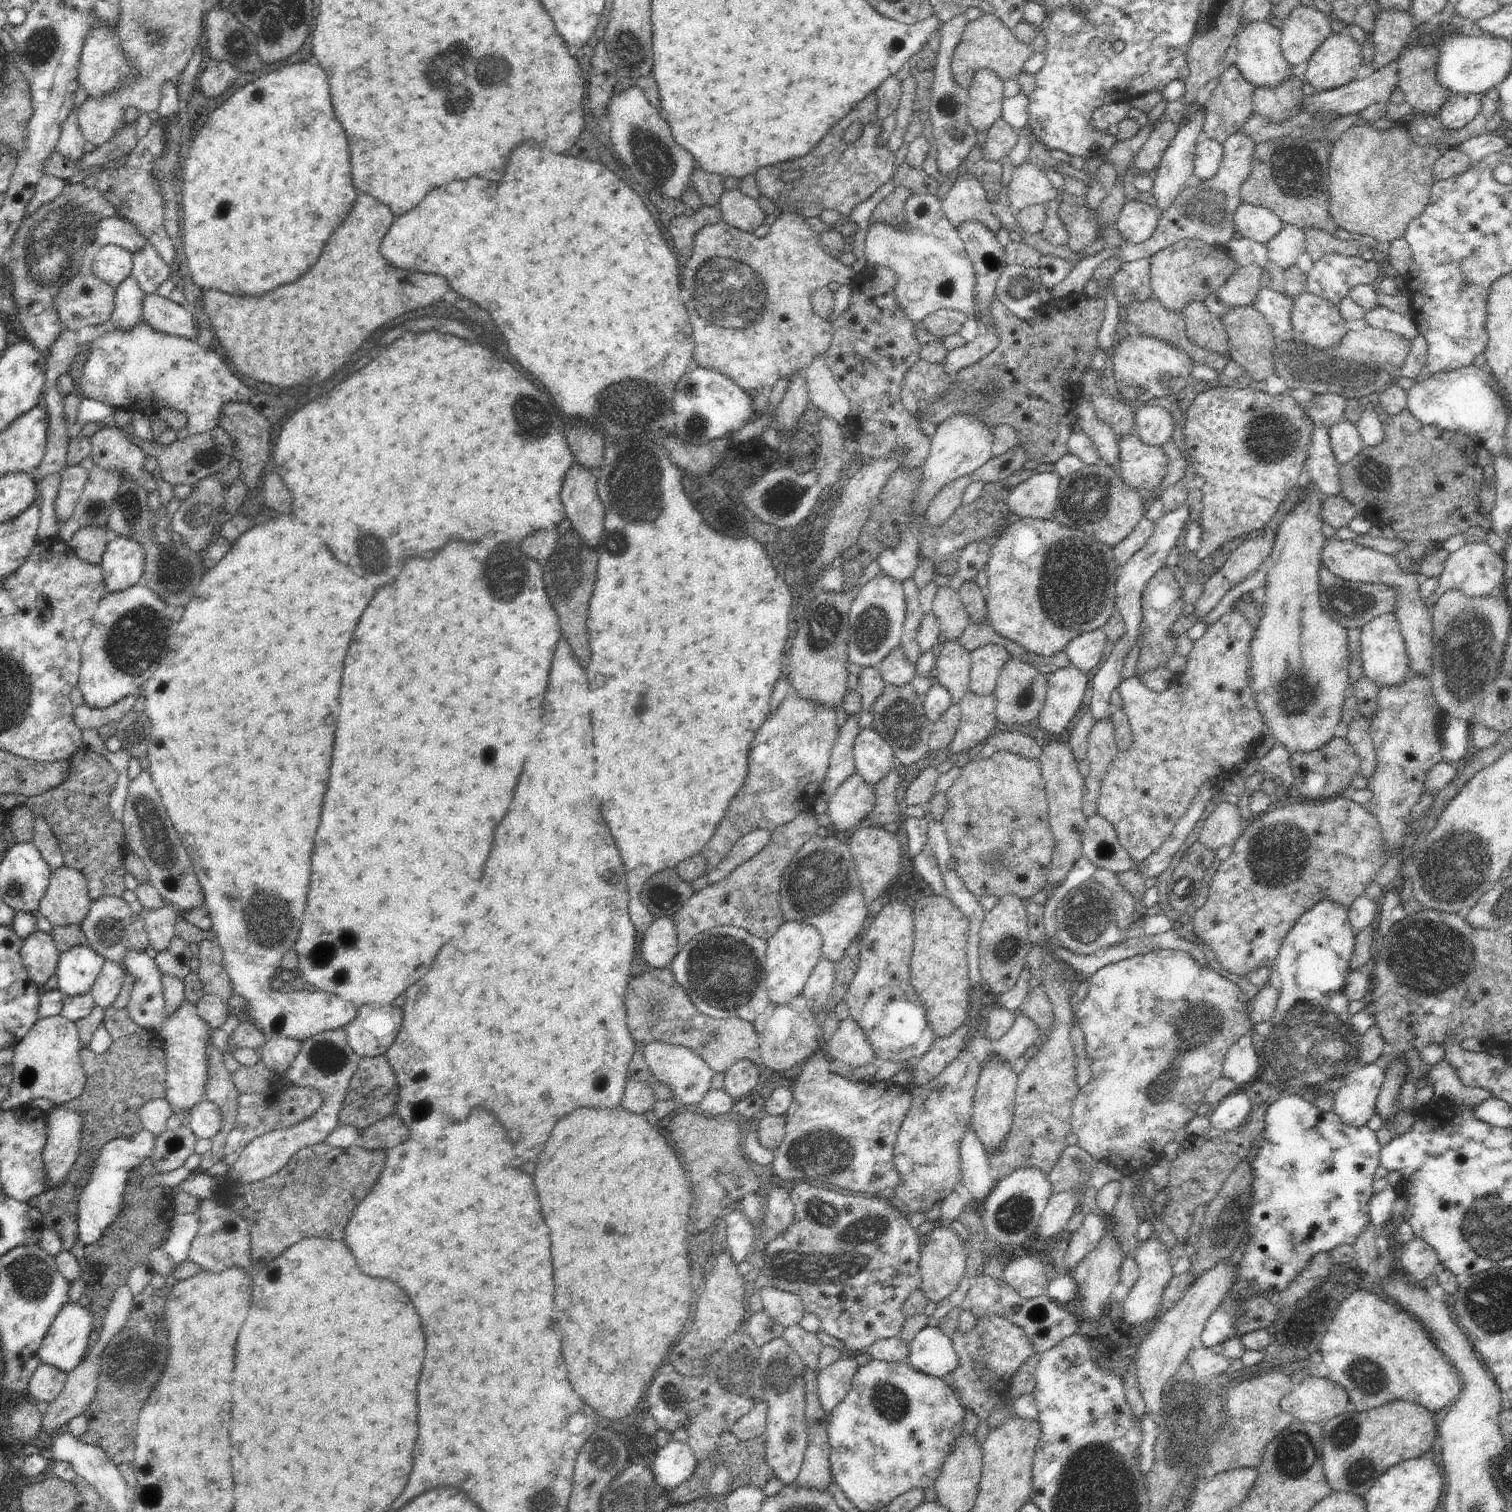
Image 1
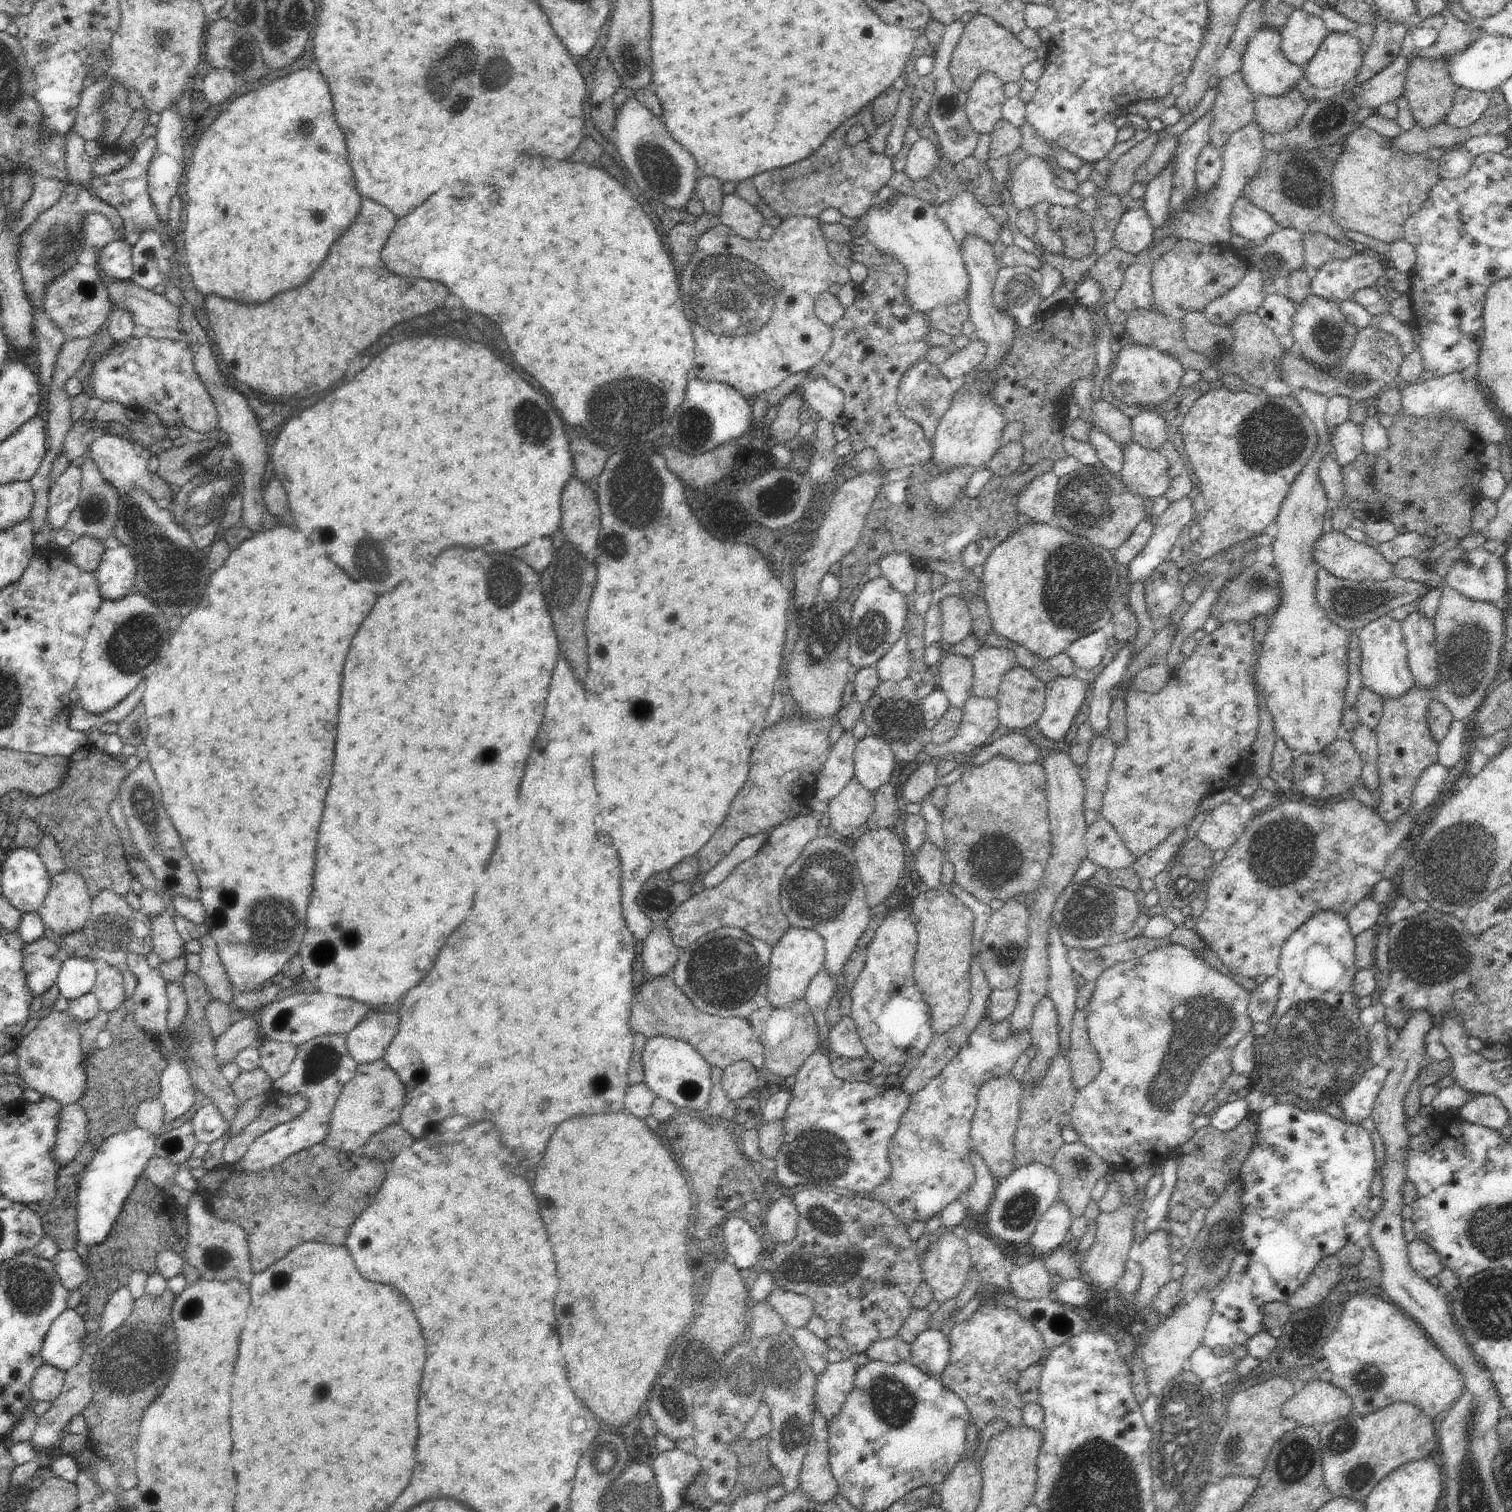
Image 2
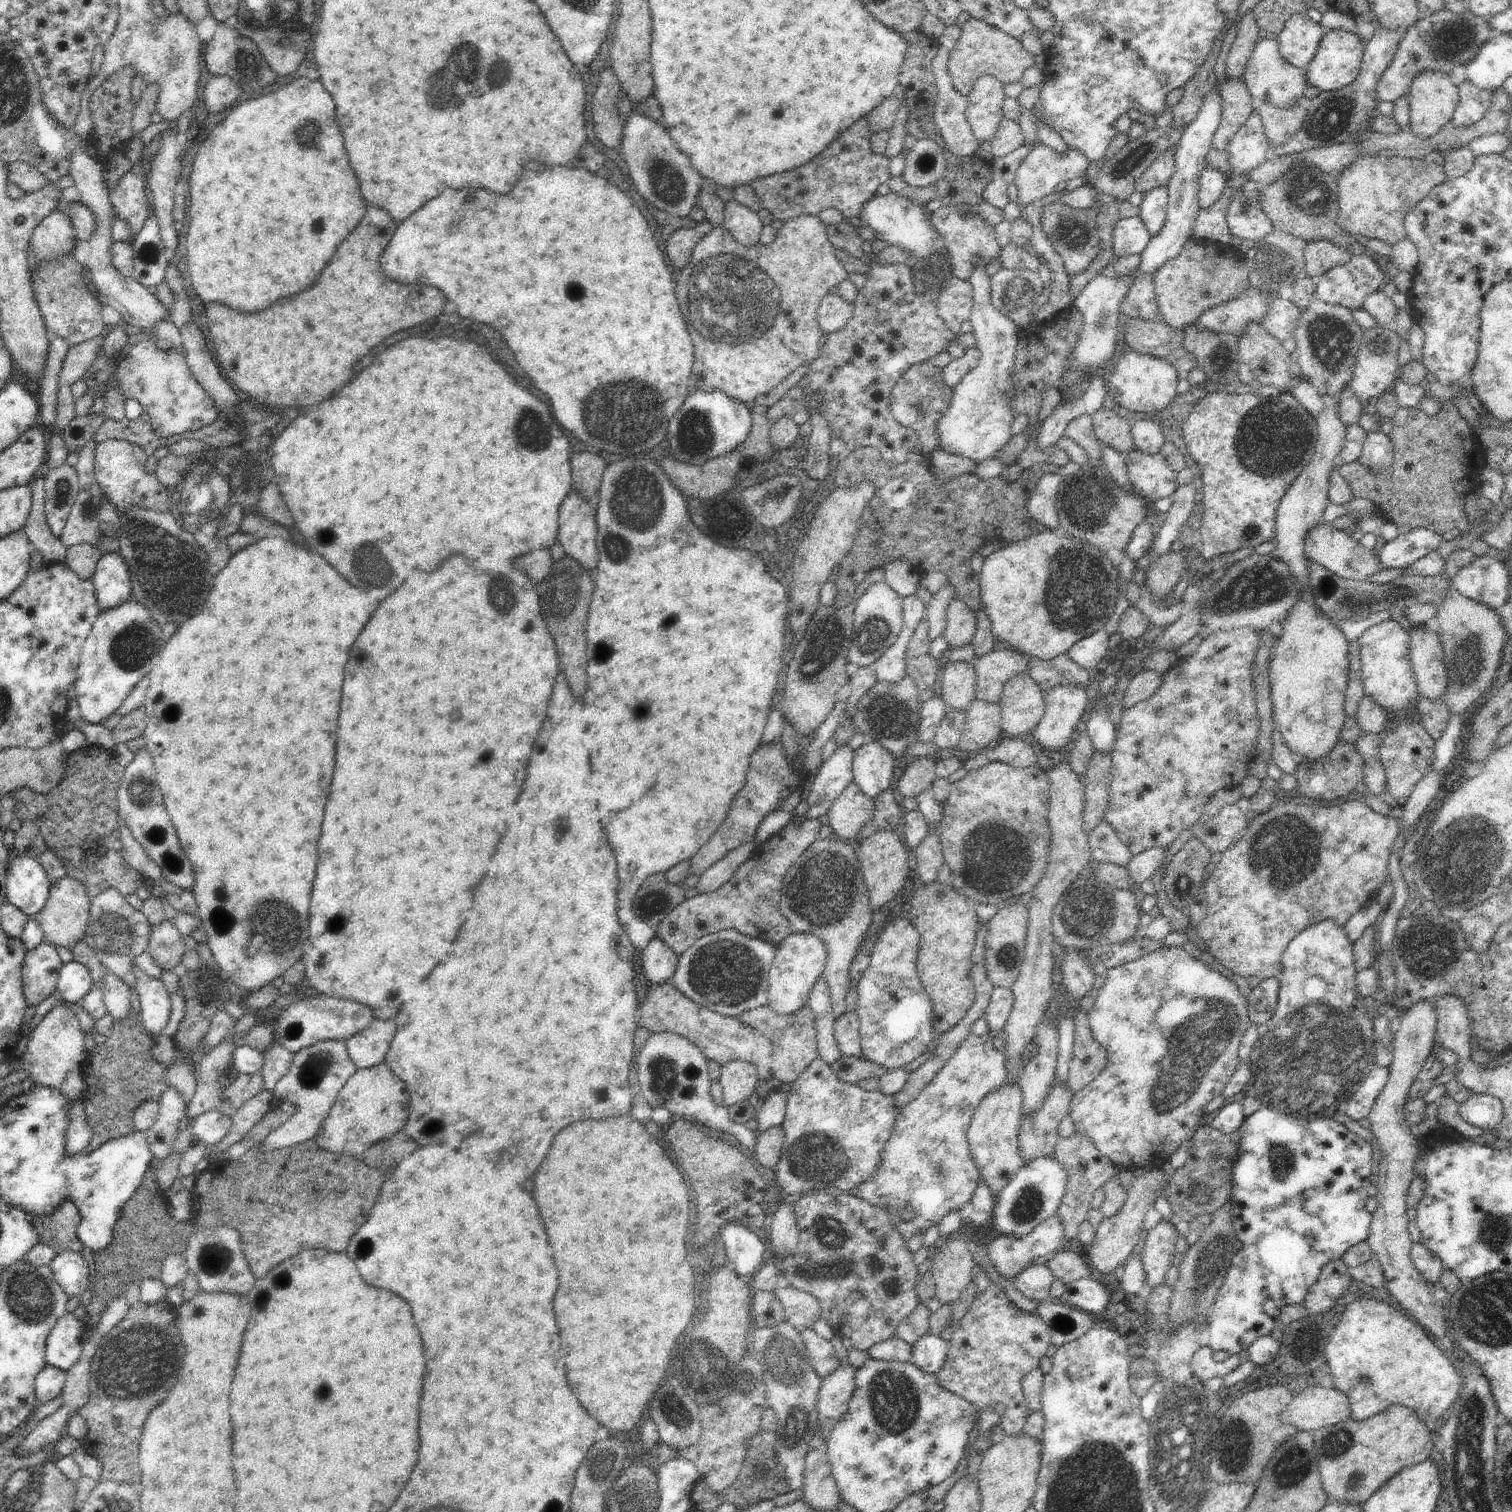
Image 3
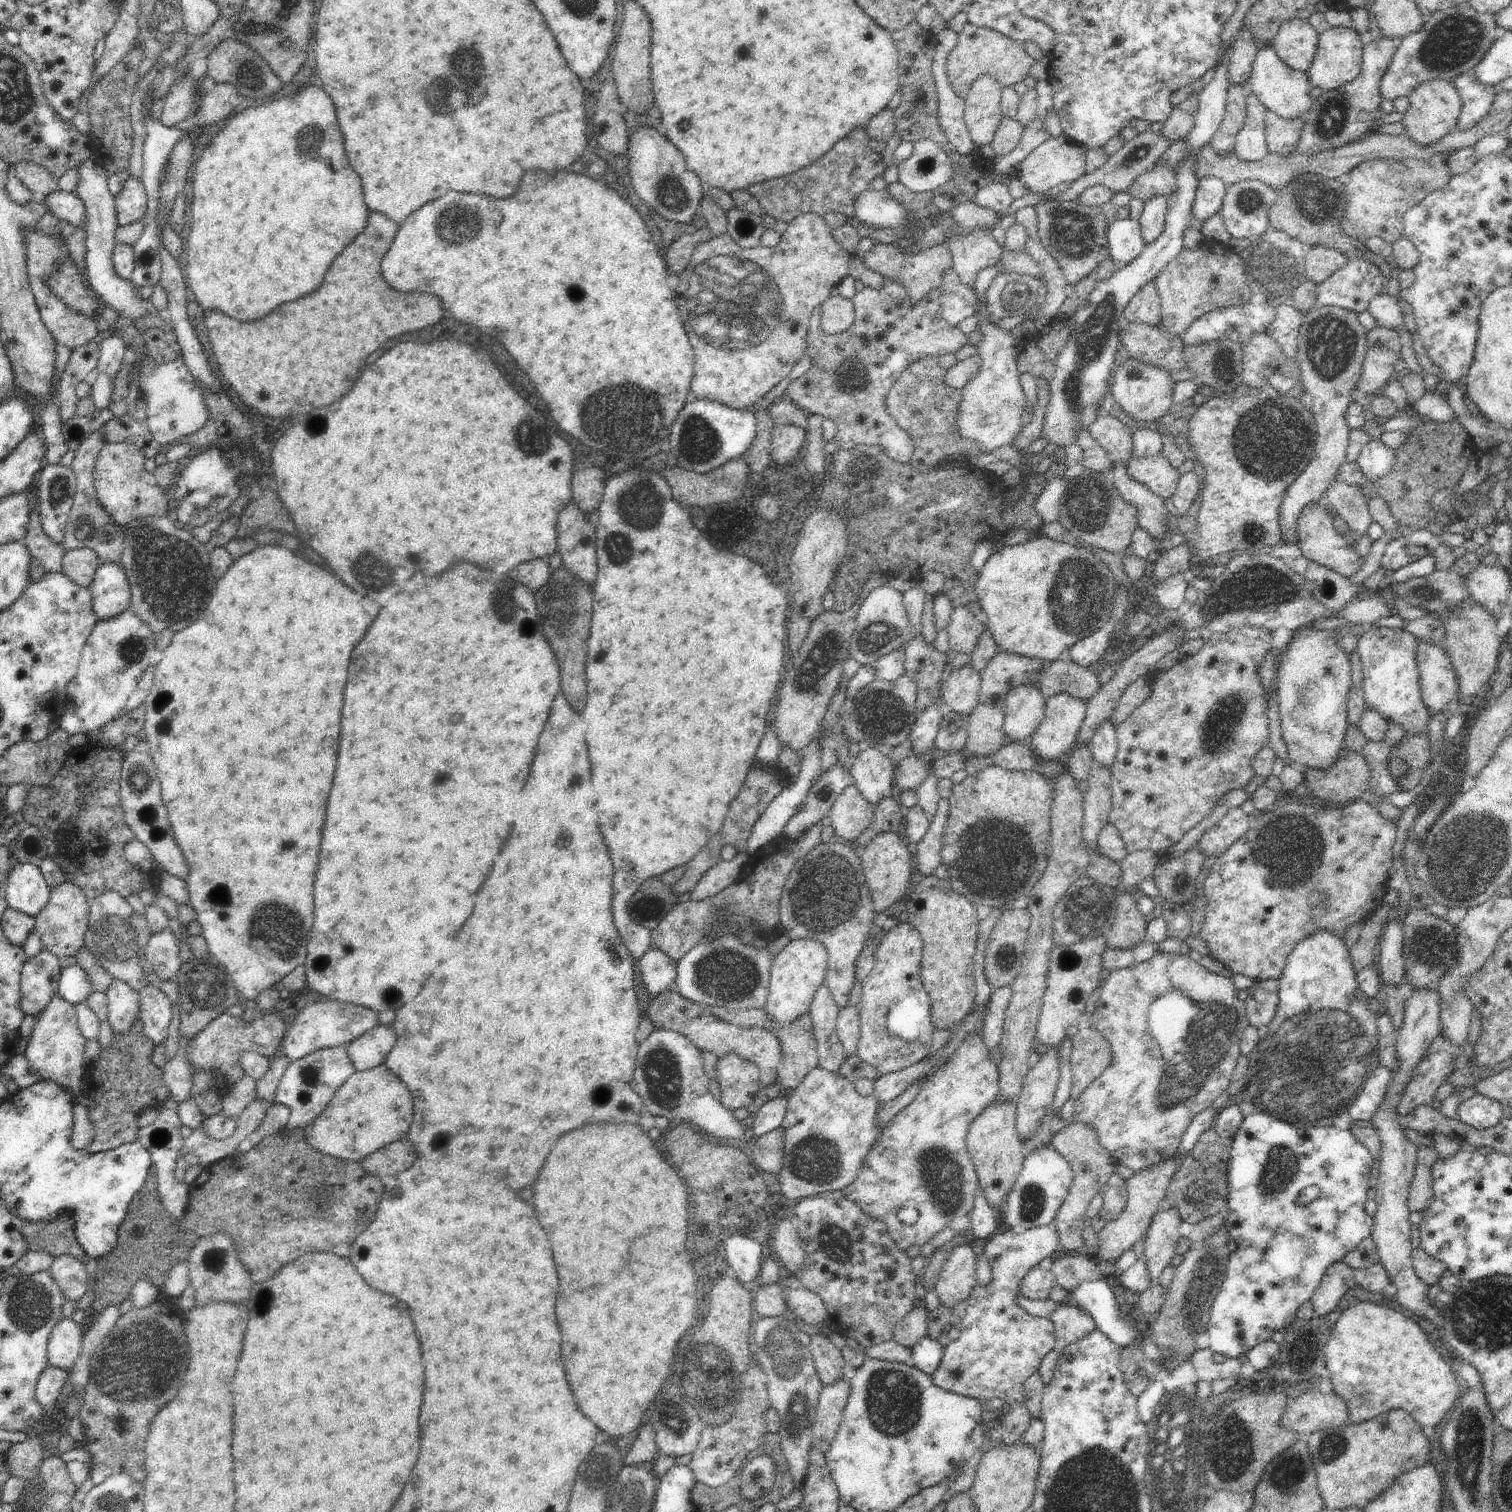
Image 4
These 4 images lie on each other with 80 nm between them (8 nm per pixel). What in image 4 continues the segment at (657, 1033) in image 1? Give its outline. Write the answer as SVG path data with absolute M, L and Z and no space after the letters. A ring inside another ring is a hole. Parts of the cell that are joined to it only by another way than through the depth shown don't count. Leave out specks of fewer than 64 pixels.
M672 989L651 1000L649 1008L643 1014L650 1018L656 1029L672 1029L679 1032L689 1038L701 1051L713 1052L717 1057L726 1053L736 1053L757 1064L761 1089L778 1082L777 1070L782 1064L783 1048L772 1031L724 1022L711 1014L710 1008L704 1003L684 998L678 991Z

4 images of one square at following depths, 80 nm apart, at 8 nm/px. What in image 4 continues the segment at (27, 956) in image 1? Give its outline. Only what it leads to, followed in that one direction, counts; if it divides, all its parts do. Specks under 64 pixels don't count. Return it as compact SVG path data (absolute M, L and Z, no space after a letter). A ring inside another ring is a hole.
M45 949L28 959L21 970L20 1008L26 1016L36 1016L48 1006L59 989L64 962Z

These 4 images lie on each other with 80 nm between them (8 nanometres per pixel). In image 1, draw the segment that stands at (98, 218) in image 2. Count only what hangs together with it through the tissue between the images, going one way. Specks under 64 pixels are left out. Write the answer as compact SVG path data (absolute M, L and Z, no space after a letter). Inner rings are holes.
M115 216L106 218L106 220L98 224L96 236L93 236L93 242L96 242L101 247L108 244L122 246L134 253L144 248L146 238L142 234L138 234L136 226L130 220Z

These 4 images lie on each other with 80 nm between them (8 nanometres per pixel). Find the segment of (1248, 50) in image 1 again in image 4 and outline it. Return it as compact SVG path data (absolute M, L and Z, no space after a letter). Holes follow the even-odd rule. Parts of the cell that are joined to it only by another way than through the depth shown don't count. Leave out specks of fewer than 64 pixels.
M1270 44L1260 46L1253 64L1251 77L1247 82L1247 88L1248 91L1258 95L1260 102L1267 107L1268 110L1285 119L1306 118L1307 112L1315 103L1315 98L1310 94L1314 87L1310 84L1307 71L1297 71L1285 65L1284 62L1278 58L1276 51Z

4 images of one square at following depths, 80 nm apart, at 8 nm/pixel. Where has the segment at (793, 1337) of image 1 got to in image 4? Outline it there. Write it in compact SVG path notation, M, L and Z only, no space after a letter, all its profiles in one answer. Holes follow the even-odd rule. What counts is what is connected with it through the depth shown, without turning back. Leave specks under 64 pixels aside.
M826 1334L811 1336L811 1353L813 1365L824 1387L834 1384L843 1378L842 1368L845 1360L838 1349Z

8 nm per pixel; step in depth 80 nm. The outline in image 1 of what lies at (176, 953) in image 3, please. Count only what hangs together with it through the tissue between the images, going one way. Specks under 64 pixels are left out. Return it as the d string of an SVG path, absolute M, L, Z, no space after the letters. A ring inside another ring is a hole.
M166 904L165 908L159 910L150 910L143 908L139 913L144 920L145 930L147 931L149 944L158 952L166 950L176 935L175 925L177 924L176 910L174 905Z

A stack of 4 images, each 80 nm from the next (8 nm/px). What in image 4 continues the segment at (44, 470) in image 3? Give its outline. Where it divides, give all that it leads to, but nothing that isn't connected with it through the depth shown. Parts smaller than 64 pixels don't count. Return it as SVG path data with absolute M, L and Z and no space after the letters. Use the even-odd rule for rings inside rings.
M37 505L29 516L27 535L22 542L26 545L32 558L40 560L46 573L60 573L66 551L48 538L39 521L39 506Z

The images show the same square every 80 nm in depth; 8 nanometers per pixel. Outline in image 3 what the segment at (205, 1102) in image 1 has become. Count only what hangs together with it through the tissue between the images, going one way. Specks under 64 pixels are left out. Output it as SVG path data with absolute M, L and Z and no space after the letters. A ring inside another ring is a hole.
M214 1109L196 1118L192 1134L208 1146L218 1144L228 1134L232 1123L232 1116Z

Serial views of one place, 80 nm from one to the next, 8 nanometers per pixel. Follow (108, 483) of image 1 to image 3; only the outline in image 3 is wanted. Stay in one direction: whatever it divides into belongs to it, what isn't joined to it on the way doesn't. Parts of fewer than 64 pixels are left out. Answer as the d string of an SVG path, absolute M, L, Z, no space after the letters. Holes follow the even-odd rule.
M92 438L78 452L79 459L73 467L77 470L79 493L72 505L66 526L59 539L67 549L71 546L84 543L95 546L102 556L104 556L120 552L121 545L118 541L118 536L116 536L116 530L114 530L114 522L119 520L119 514L116 507L101 491L100 485L96 482L96 477L94 476L95 452L98 445L97 440Z

